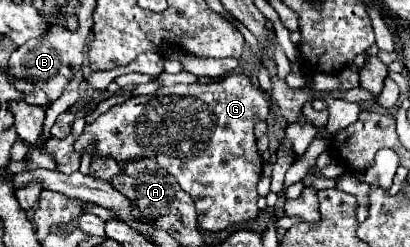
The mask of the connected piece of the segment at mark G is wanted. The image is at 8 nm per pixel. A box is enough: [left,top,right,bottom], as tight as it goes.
[75,74,269,230]

